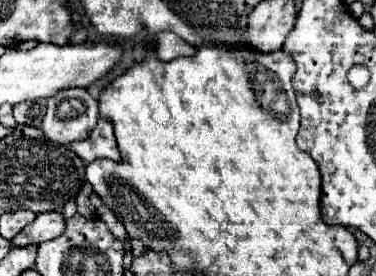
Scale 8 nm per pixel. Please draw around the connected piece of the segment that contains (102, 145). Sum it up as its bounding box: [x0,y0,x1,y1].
[71,120,119,162]

